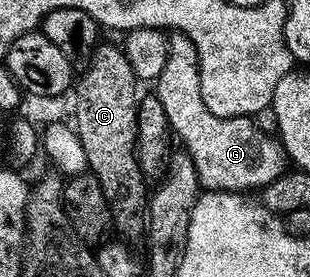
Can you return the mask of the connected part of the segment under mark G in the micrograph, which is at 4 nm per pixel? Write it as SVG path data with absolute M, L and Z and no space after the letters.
M172 31L167 41L167 57L165 68L161 70L158 80L153 84L154 95L161 98L161 106L165 110L165 118L170 129L180 136L182 147L189 154L193 166L197 170L200 189L209 192L242 192L250 193L250 188L262 190L273 183L278 176L288 171L289 157L283 150L282 143L274 135L271 136L250 116L234 116L233 118L217 118L217 114L209 114L205 106L205 98L201 98L201 78L199 77L199 55L197 46L183 32Z

